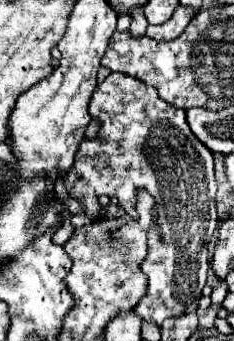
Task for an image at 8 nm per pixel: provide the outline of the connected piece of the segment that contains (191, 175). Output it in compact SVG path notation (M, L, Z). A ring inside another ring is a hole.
M109 74L95 90L89 114L99 120L101 128L97 132L97 138L83 140L79 146L79 152L75 154L75 162L69 168L69 172L63 174L67 194L71 198L77 198L86 207L86 215L91 219L99 216L100 205L97 199L99 194L105 196L117 196L121 208L137 218L137 192L145 190L155 198L153 208L153 224L147 232L149 252L145 260L141 262L141 270L149 280L147 294L141 298L141 304L137 304L135 314L139 314L143 320L153 320L161 324L165 318L173 318L179 314L195 312L197 302L201 298L205 280L207 280L207 244L217 228L217 210L215 210L215 176L213 176L213 152L205 148L191 132L185 110L173 108L173 104L165 104L157 96L157 90L141 84L141 80L125 74Z

